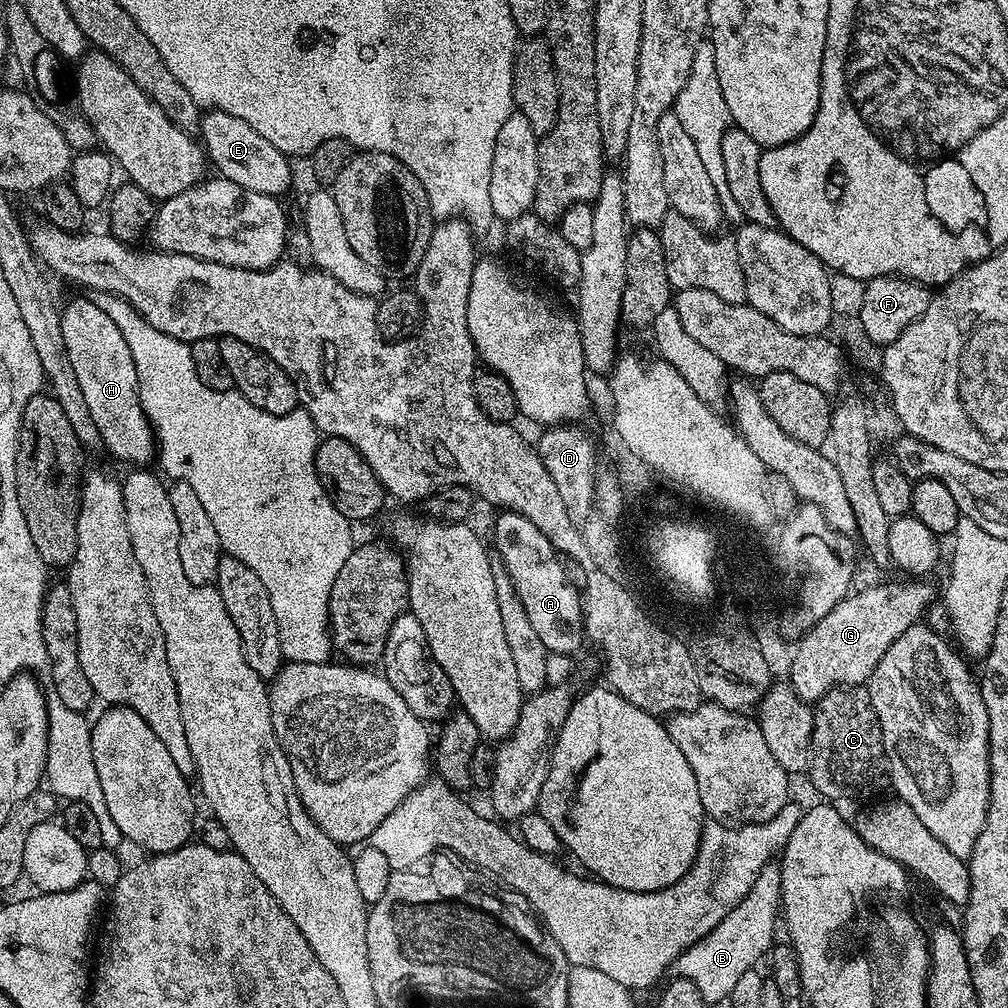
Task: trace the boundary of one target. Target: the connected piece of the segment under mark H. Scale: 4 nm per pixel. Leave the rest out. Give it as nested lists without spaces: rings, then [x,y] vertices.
[[[72,300],[65,307],[63,305],[60,322],[62,338],[66,338],[66,354],[70,354],[70,366],[74,366],[74,378],[78,378],[78,387],[86,398],[86,407],[90,409],[90,418],[94,418],[94,426],[98,426],[104,448],[112,451],[118,459],[125,460],[128,466],[147,465],[147,460],[157,455],[158,445],[152,424],[140,405],[138,374],[134,358],[130,354],[130,346],[126,346],[126,338],[122,338],[118,326],[114,326],[114,321],[94,300]]]

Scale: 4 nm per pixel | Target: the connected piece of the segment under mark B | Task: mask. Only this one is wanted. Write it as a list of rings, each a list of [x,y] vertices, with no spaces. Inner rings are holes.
[[[771,864],[758,874],[746,898],[734,910],[730,910],[722,922],[682,953],[670,968],[673,979],[690,980],[702,994],[705,1005],[712,1006],[731,997],[735,983],[742,976],[753,971],[760,958],[771,951],[775,941],[774,930],[781,909],[781,874],[779,865]]]

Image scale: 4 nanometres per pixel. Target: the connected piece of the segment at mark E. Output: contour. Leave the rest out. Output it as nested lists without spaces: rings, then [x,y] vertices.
[[[208,110],[201,115],[198,134],[202,139],[202,147],[207,159],[217,168],[219,175],[226,180],[238,182],[246,190],[254,190],[258,194],[283,197],[283,192],[292,184],[292,168],[289,157],[285,156],[278,146],[273,146],[250,126],[250,122],[242,122],[242,118],[234,118],[234,114]]]

